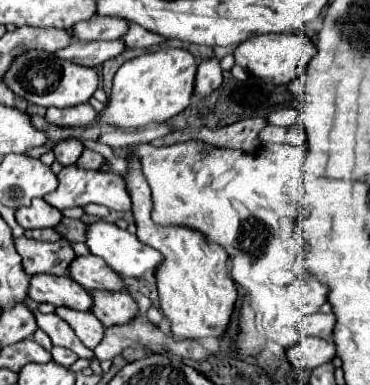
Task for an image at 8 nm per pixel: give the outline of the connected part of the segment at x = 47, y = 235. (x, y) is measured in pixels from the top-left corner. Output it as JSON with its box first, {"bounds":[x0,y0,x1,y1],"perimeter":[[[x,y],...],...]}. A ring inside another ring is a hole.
{"bounds":[24,229,62,243],"perimeter":[[[34,229],[34,231],[26,231],[24,235],[26,235],[26,237],[28,237],[28,235],[36,235],[34,239],[40,239],[40,241],[52,241],[52,243],[62,239],[60,233],[58,233],[56,229]]]}

